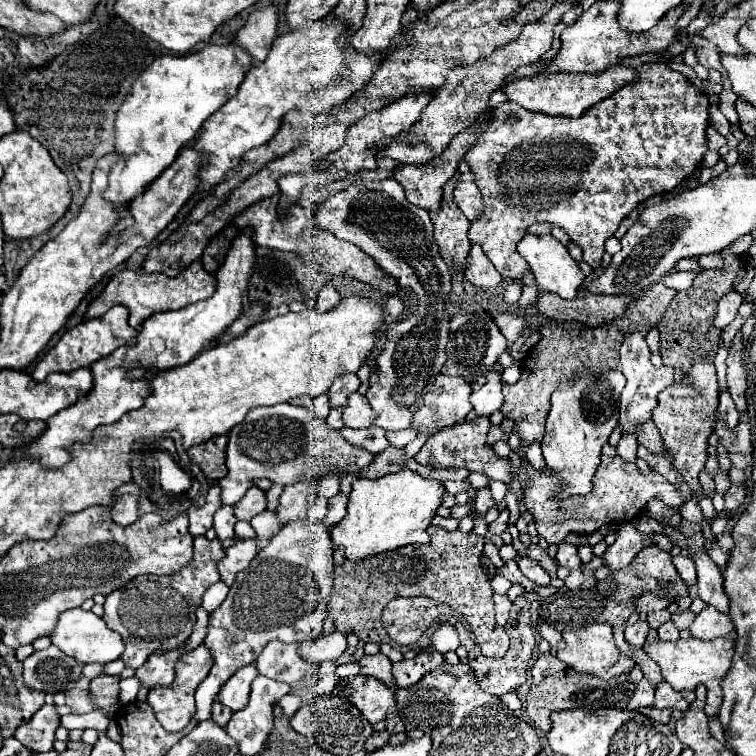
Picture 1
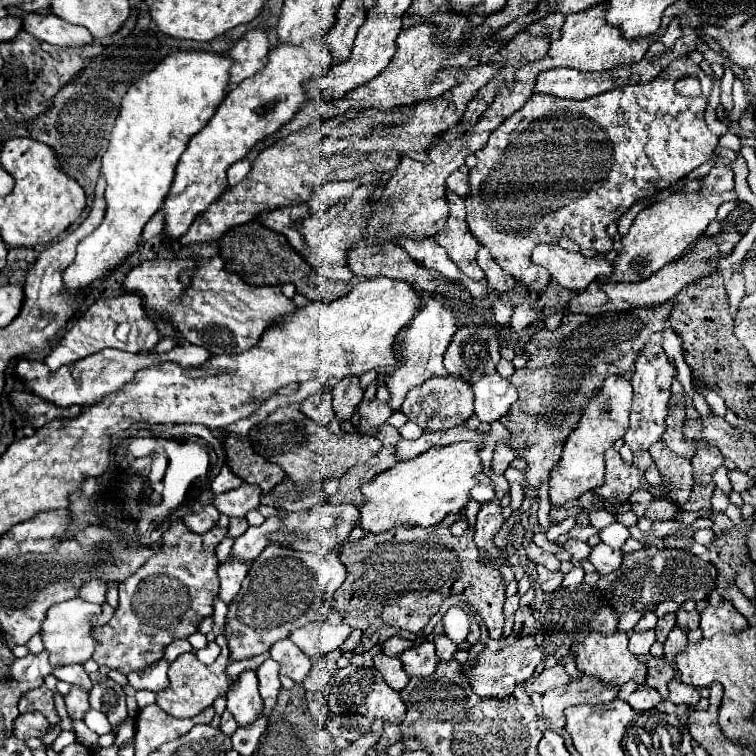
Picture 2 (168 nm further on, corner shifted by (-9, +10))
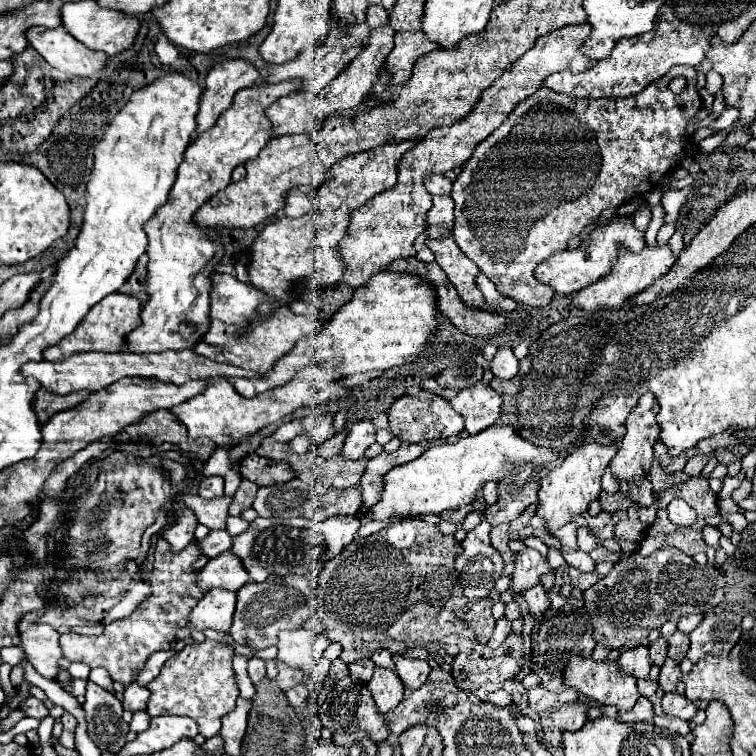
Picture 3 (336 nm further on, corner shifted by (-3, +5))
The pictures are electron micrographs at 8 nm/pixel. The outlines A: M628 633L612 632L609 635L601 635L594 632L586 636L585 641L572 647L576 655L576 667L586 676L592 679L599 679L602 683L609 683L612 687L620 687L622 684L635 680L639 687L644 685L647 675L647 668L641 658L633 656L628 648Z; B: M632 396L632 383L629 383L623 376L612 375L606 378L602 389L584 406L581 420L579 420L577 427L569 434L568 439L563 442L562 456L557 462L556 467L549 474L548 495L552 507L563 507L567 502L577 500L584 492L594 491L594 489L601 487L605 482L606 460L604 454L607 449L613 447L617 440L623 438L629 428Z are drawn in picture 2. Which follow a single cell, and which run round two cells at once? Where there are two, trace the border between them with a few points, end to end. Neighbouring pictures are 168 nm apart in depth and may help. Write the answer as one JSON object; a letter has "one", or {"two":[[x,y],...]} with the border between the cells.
{"A":"one","B":"one"}

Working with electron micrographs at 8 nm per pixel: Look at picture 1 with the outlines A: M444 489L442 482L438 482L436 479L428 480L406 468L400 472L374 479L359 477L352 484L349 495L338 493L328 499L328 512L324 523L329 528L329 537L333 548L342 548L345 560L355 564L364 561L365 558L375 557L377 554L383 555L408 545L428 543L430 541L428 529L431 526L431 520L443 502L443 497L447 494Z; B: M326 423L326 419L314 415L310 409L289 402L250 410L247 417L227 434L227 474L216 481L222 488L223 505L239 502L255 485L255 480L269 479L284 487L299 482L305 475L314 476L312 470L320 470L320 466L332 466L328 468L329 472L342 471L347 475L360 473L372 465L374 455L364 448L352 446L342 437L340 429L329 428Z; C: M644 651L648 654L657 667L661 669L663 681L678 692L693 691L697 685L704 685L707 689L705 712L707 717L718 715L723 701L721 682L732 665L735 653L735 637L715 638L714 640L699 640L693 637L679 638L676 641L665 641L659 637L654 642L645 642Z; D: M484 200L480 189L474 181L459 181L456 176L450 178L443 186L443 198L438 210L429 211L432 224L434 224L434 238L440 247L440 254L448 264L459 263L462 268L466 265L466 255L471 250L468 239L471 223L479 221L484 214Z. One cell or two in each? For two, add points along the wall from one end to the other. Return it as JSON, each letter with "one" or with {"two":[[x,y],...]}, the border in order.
{"A":{"two":[[348,495],[346,513],[329,529]]},"B":"one","C":"one","D":{"two":[[459,181],[452,193],[453,202],[470,223]]}}

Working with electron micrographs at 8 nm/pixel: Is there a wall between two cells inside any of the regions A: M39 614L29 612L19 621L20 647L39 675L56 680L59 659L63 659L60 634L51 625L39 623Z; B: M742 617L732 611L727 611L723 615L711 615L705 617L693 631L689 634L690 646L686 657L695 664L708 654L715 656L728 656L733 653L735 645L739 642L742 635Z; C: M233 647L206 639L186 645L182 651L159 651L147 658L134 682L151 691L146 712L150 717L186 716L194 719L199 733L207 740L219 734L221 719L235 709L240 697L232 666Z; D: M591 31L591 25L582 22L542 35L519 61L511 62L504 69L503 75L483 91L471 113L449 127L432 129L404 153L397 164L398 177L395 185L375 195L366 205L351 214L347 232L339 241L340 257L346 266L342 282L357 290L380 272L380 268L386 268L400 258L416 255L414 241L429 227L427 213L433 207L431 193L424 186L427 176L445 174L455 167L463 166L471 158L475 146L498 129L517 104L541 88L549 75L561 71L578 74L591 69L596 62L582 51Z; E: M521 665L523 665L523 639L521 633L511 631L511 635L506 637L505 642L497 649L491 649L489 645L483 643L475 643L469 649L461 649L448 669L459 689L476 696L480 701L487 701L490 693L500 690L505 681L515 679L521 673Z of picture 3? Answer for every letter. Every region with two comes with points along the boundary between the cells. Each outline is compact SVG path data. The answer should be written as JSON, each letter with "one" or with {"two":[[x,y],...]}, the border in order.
{"A":"one","B":"one","C":{"two":[[175,651],[164,662],[158,674],[145,685]]},"D":"one","E":"one"}

